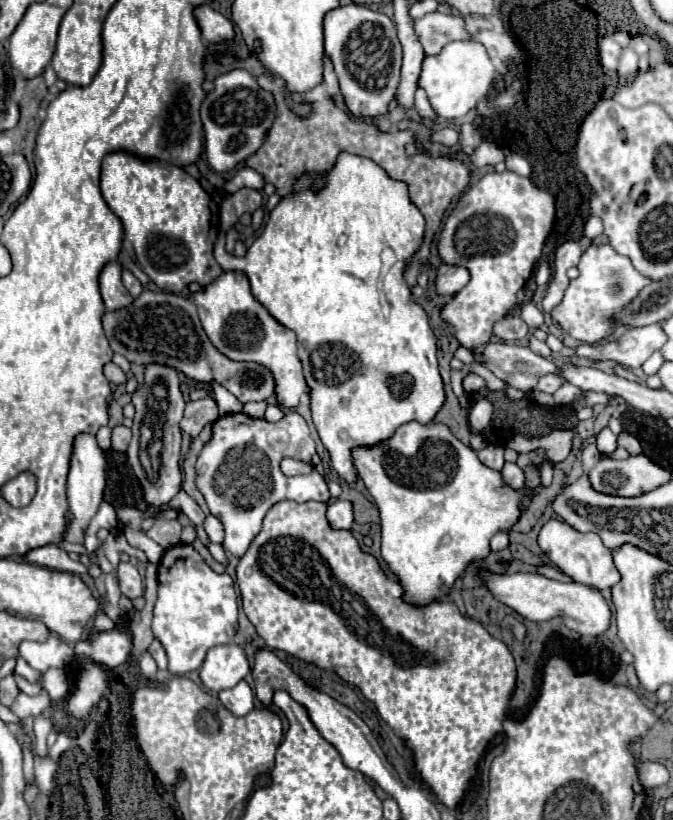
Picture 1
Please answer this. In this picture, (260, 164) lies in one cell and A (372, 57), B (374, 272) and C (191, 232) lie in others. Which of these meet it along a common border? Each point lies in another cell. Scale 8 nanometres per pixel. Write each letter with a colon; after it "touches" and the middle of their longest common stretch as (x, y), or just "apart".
A: touches (334, 72)
B: touches (389, 177)
C: apart

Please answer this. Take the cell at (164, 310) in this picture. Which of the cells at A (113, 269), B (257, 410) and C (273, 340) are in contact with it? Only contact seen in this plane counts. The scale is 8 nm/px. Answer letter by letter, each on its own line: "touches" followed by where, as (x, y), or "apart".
A: touches (121, 308)
B: touches (255, 400)
C: touches (223, 353)

